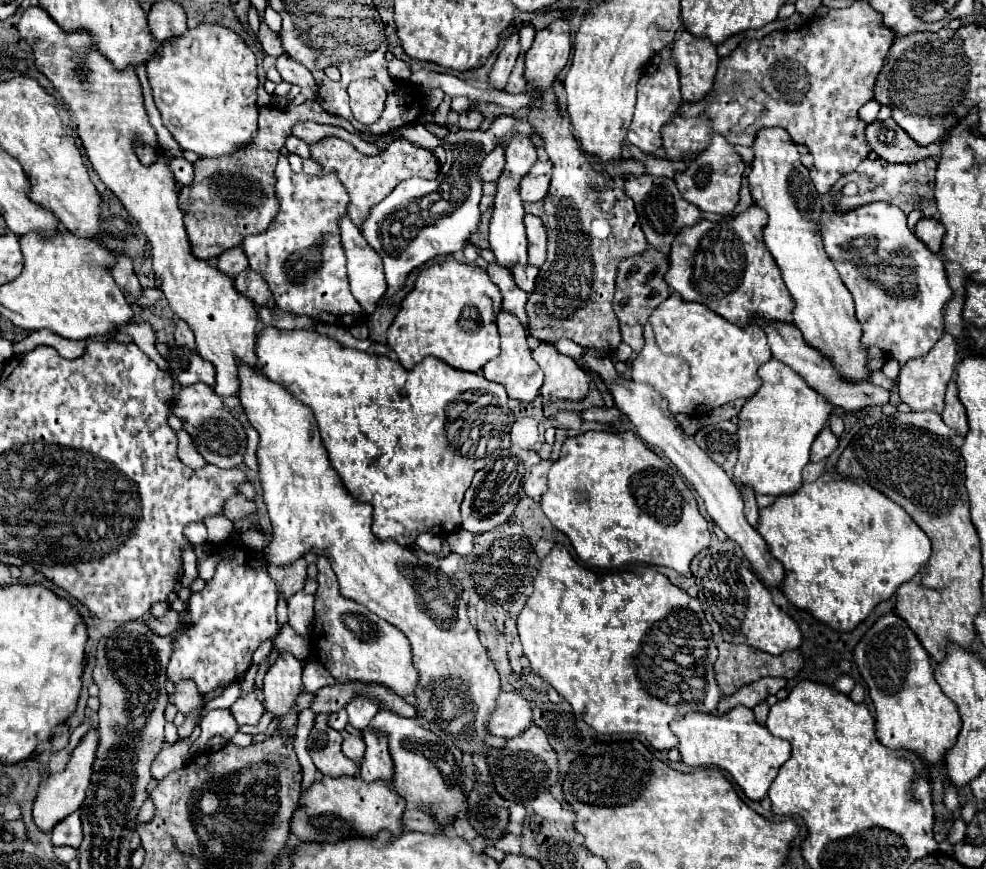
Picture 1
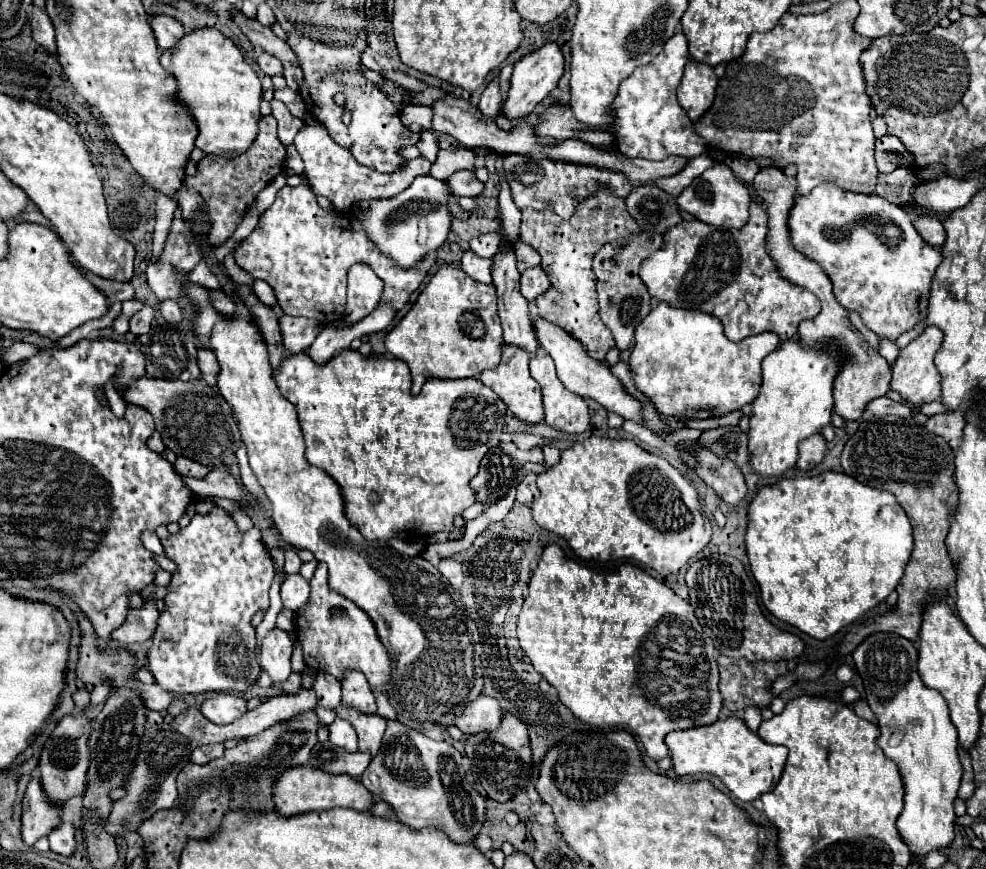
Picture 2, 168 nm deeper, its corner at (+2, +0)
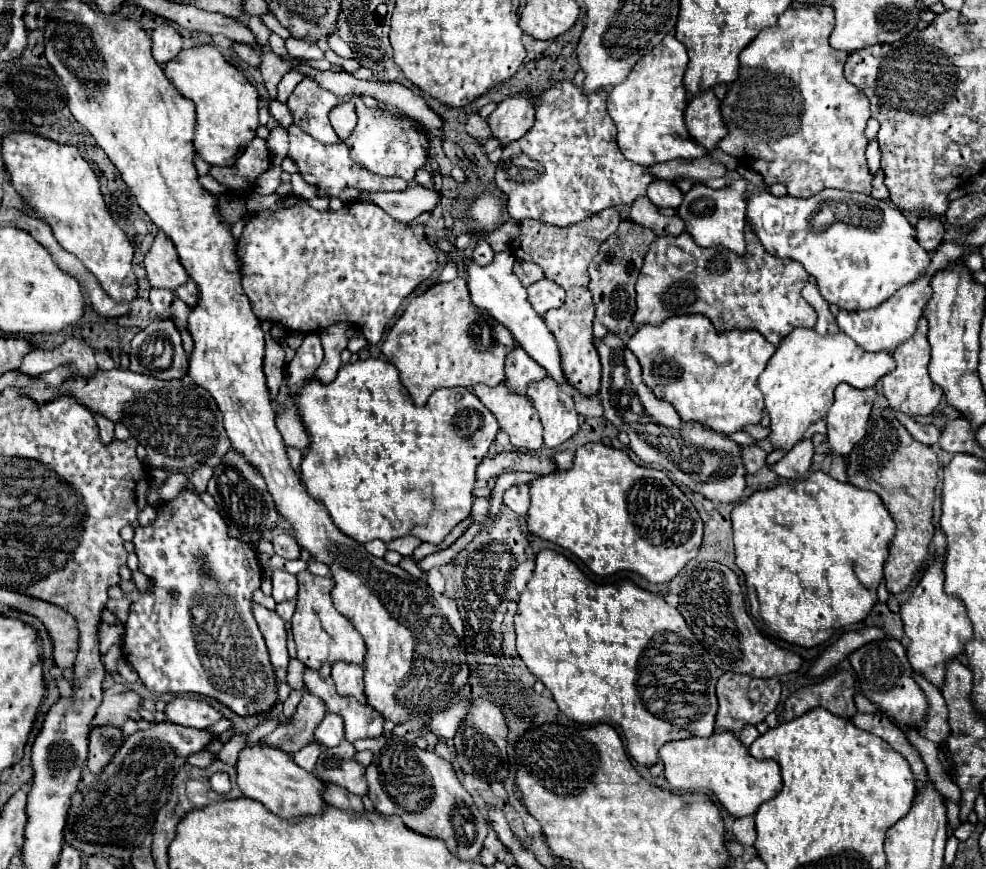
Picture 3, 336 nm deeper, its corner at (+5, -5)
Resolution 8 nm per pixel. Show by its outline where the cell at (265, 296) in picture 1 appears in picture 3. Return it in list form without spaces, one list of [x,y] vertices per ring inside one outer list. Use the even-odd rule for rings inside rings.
[[[266,335],[266,359],[264,359],[264,373],[268,381],[268,389],[272,393],[272,401],[282,383],[282,369],[284,369],[284,349],[282,343],[270,335]]]

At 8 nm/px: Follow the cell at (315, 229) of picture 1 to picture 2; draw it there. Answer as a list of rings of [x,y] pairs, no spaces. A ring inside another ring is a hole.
[[[299,184],[295,188],[283,186],[277,192],[275,202],[265,210],[261,216],[257,228],[243,240],[243,244],[233,252],[235,262],[239,268],[249,272],[253,278],[265,280],[277,298],[277,304],[283,308],[287,316],[307,316],[315,318],[321,324],[333,324],[341,318],[345,308],[345,288],[347,288],[347,270],[353,264],[369,264],[377,276],[384,282],[384,290],[380,304],[389,302],[395,311],[399,311],[408,302],[411,294],[421,286],[423,278],[429,274],[433,264],[437,262],[437,252],[429,252],[419,264],[405,270],[399,264],[395,264],[391,258],[387,258],[373,242],[367,239],[362,224],[358,218],[347,212],[327,212],[317,204],[315,194],[305,184]]]

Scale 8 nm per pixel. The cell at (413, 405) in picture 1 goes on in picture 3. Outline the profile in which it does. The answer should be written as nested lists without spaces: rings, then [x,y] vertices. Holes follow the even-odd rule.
[[[368,357],[368,359],[364,359],[364,361],[356,361],[356,363],[348,363],[348,365],[342,365],[340,367],[340,371],[338,371],[338,375],[336,375],[336,379],[332,381],[332,383],[322,383],[322,381],[318,381],[318,379],[308,379],[308,381],[304,381],[300,387],[298,387],[298,391],[292,395],[292,399],[294,399],[294,405],[296,405],[296,409],[298,409],[298,415],[300,415],[300,421],[302,421],[302,425],[306,427],[306,431],[308,431],[308,439],[310,439],[310,447],[306,449],[306,453],[304,453],[304,459],[302,459],[302,465],[300,465],[300,479],[302,479],[302,483],[308,487],[308,491],[310,493],[314,493],[314,497],[318,497],[324,505],[326,505],[326,509],[328,509],[328,513],[330,513],[330,517],[332,517],[332,521],[334,521],[334,525],[342,531],[342,533],[346,533],[348,537],[352,537],[352,539],[356,539],[358,543],[368,543],[368,541],[374,541],[374,539],[382,539],[382,541],[392,541],[392,539],[398,539],[398,537],[404,537],[404,535],[414,535],[414,537],[418,537],[418,539],[422,539],[422,541],[426,541],[426,543],[432,543],[432,545],[438,545],[438,543],[442,543],[448,535],[450,535],[450,531],[464,519],[464,517],[468,517],[470,515],[470,511],[472,511],[472,489],[474,489],[474,481],[476,481],[476,467],[478,467],[478,463],[486,457],[486,453],[488,453],[488,449],[490,449],[490,445],[492,445],[492,441],[494,441],[494,437],[496,437],[496,433],[498,433],[498,429],[500,429],[500,425],[496,423],[496,417],[484,407],[484,403],[482,401],[478,401],[476,397],[474,397],[474,393],[470,391],[470,389],[466,389],[466,387],[452,387],[452,389],[440,389],[440,391],[434,391],[432,395],[430,395],[430,399],[426,401],[426,405],[424,407],[416,407],[414,403],[412,403],[412,399],[410,399],[410,395],[406,395],[406,389],[404,389],[404,385],[402,385],[402,381],[400,381],[400,371],[392,365],[392,363],[388,363],[388,361],[384,361],[384,359],[374,359],[374,357]]]

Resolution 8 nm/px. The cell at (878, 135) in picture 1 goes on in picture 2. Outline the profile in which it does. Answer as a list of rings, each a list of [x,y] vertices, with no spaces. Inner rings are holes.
[[[885,134],[883,138],[877,140],[875,146],[875,158],[877,158],[877,168],[879,172],[893,172],[901,166],[911,166],[913,156],[905,150],[899,138]]]

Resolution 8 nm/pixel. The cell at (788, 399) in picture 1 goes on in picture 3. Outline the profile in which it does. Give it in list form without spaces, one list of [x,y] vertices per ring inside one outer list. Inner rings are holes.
[[[794,329],[780,341],[774,357],[758,377],[758,387],[764,393],[766,413],[770,417],[770,435],[766,439],[772,443],[774,451],[788,451],[802,441],[812,423],[826,419],[834,403],[834,389],[840,383],[850,383],[858,389],[874,387],[892,369],[894,361],[890,353],[868,353],[846,333],[818,335],[814,329]]]

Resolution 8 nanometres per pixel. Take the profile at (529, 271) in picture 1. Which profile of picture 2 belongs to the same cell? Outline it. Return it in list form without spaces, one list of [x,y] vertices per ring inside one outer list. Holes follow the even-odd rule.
[[[535,266],[535,268],[529,268],[521,274],[521,294],[533,302],[537,300],[537,296],[545,294],[549,290],[549,280],[547,280],[547,274],[543,272],[541,266]]]

